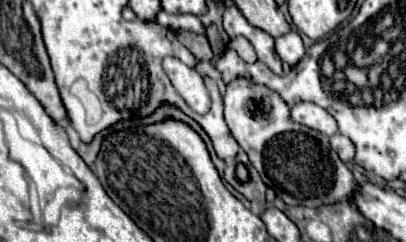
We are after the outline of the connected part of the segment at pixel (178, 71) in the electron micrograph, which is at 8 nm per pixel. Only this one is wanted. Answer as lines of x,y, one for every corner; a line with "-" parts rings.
165,59
163,69
177,93
185,99
185,103
195,113
205,115
209,111
209,93
203,83
203,77
195,69
183,65
179,59

